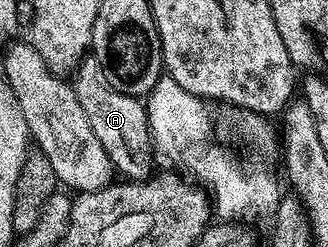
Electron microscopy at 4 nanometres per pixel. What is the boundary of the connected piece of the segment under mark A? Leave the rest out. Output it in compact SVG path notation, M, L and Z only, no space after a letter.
M85 57L79 62L70 80L75 90L77 101L81 101L81 109L89 125L93 129L93 137L101 141L105 153L111 159L112 168L119 171L124 180L149 180L153 175L153 144L151 127L147 124L147 109L144 100L137 95L121 93L121 89L113 89L109 77L101 69L101 61L94 57Z

